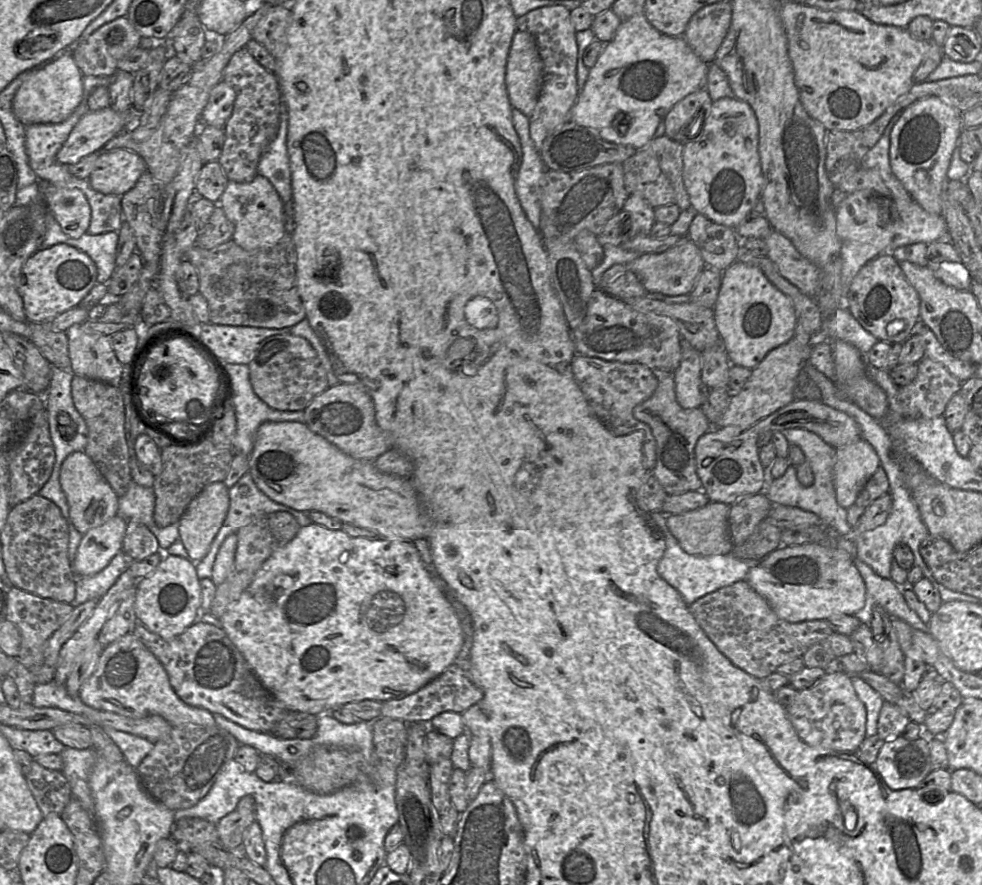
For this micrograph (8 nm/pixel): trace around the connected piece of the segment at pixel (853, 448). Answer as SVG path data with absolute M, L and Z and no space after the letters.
M863 438L836 449L834 488L839 505L846 509L851 507L879 467L879 456Z

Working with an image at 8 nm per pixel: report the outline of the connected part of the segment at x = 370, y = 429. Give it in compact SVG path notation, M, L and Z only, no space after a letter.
M339 383L328 387L313 398L305 408L306 426L324 437L347 455L365 461L373 461L391 449L389 436L379 427L375 418L373 400L359 384Z

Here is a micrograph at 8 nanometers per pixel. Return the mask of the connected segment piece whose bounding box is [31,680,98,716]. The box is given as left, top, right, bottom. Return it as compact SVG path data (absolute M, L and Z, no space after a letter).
M53 680L45 684L36 684L31 705L38 708L58 708L82 716L90 716L90 713L98 711L85 705L79 695L69 695L65 684L58 684Z

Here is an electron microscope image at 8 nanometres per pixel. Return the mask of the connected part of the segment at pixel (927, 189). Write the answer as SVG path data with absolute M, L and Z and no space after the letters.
M936 96L920 99L901 112L890 133L889 160L893 175L924 210L942 216L941 194L948 180L953 150L959 145L963 113Z

